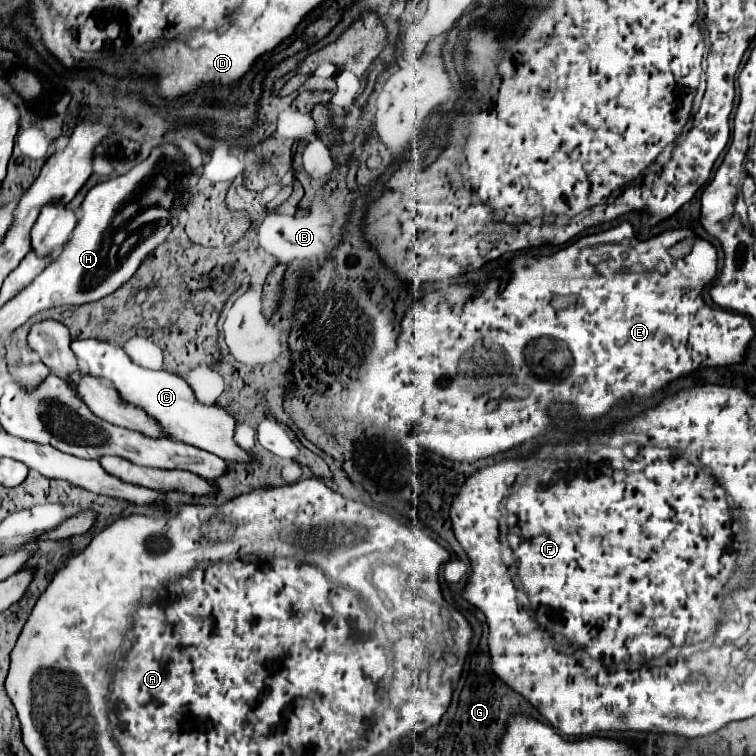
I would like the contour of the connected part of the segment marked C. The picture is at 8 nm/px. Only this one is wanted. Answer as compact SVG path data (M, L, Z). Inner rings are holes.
M81 339L73 341L71 349L79 361L79 365L95 377L109 379L123 401L143 409L149 417L153 417L161 429L167 433L167 437L175 441L183 441L187 445L199 447L203 451L215 453L217 457L225 461L237 461L237 463L247 463L251 461L251 453L243 451L235 441L233 441L233 431L235 431L235 417L223 411L217 405L201 405L195 399L193 389L177 375L167 373L167 371L151 371L145 367L135 365L129 355L125 353L123 347L109 343L109 341L97 341L97 339Z

